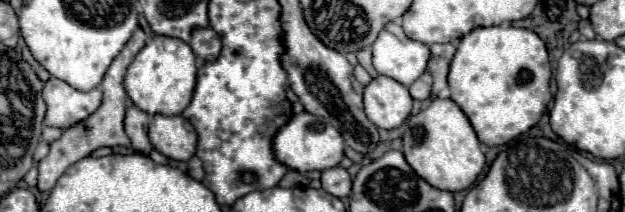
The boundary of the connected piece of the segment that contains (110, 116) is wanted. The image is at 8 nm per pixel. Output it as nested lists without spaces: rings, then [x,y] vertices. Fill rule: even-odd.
[[[138,26],[138,28],[134,30],[132,38],[130,38],[130,40],[126,42],[126,46],[122,48],[122,52],[112,60],[108,72],[104,74],[104,80],[102,80],[102,84],[100,84],[102,94],[104,94],[102,106],[100,106],[94,114],[90,114],[84,122],[78,122],[76,126],[64,130],[62,136],[60,136],[56,142],[50,144],[48,156],[38,162],[38,190],[40,190],[40,192],[50,190],[50,188],[56,184],[56,180],[66,172],[68,166],[72,166],[72,164],[76,164],[78,160],[90,156],[90,152],[94,152],[96,148],[102,148],[102,146],[110,146],[110,148],[114,148],[114,146],[132,148],[132,146],[130,146],[130,138],[126,136],[124,126],[122,126],[122,122],[124,122],[124,110],[126,110],[126,106],[124,106],[124,104],[126,104],[126,90],[124,90],[124,84],[122,84],[122,78],[124,78],[124,74],[126,74],[128,64],[130,64],[130,62],[134,60],[134,56],[144,48],[146,40],[148,40],[146,32],[142,30],[142,26]]]

